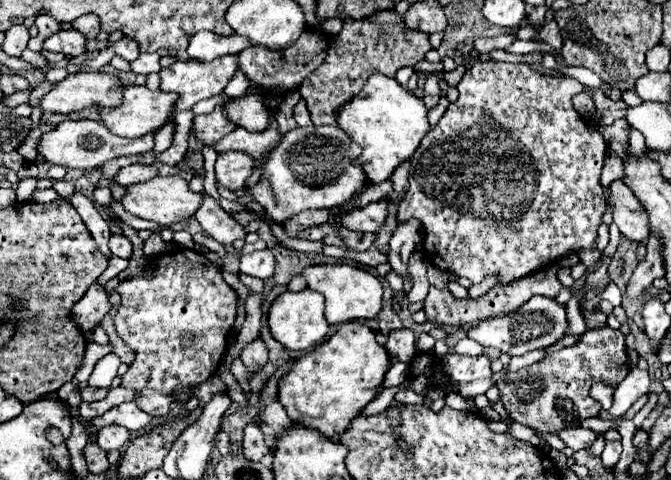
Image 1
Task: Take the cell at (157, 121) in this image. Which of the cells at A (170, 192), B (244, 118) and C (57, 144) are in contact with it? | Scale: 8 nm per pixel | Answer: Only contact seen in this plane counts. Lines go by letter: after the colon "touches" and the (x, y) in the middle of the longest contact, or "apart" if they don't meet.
A: apart
B: apart
C: touches (123, 136)

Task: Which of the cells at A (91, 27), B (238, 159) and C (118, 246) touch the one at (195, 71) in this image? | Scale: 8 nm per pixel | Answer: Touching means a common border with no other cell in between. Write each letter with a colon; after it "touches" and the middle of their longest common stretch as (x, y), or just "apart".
A: apart
B: apart
C: apart

